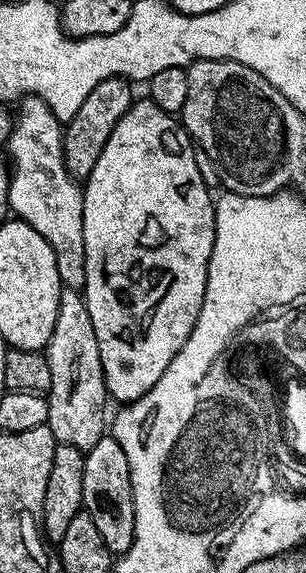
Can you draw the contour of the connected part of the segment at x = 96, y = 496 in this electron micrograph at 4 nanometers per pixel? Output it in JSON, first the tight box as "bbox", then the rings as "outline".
{"bbox":[81,435,135,555],"outline":[[[104,435],[85,453],[85,480],[81,483],[83,509],[93,519],[105,547],[113,555],[129,551],[135,538],[135,496],[131,490],[129,459],[114,435]]]}

